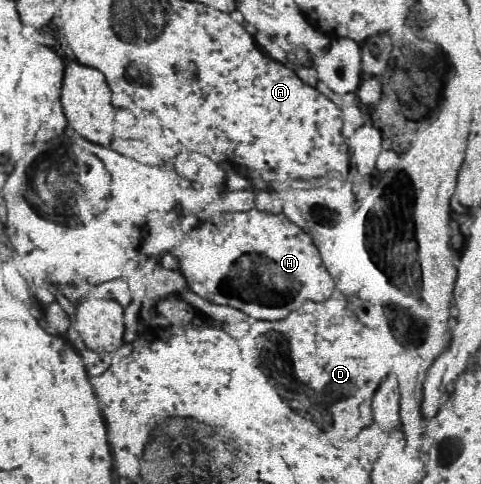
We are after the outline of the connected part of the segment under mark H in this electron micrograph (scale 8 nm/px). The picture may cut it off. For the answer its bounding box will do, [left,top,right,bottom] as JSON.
[178,209,334,321]

